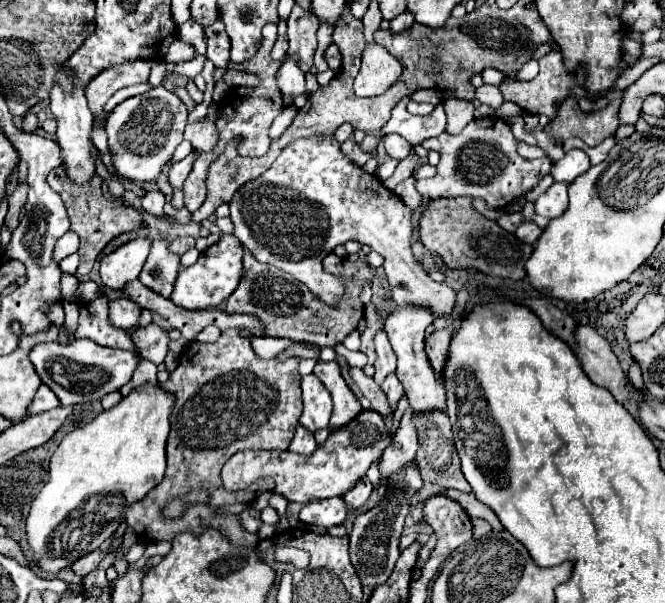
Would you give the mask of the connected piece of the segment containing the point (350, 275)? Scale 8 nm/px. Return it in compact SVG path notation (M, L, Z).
M244 249L244 275L240 279L238 289L228 297L224 311L228 315L248 313L248 315L258 317L266 337L288 337L292 341L312 341L320 347L338 345L346 339L348 333L352 333L358 327L360 319L364 317L364 305L360 301L360 289L362 289L364 281L372 279L372 269L364 261L350 263L348 259L342 259L334 253L330 253L322 261L322 265L328 273L344 279L346 291L344 291L338 307L322 303L320 299L314 297L314 293L304 283L296 281L292 275L288 275L276 267L258 263L254 259L254 255L248 249Z

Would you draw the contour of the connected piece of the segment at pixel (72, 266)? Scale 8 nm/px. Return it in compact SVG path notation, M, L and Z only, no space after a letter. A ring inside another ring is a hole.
M74 253L66 258L64 258L60 263L60 269L65 273L70 273L72 275L76 274L79 265L79 255Z

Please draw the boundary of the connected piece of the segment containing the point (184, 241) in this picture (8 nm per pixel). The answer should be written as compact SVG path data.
M178 237L178 239L174 239L174 243L172 243L172 251L176 251L176 253L186 253L188 249L192 249L192 247L196 247L196 239L194 237Z

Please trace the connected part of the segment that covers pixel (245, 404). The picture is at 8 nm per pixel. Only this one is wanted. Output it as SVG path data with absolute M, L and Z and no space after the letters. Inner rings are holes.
M230 327L222 331L220 339L214 343L188 343L184 349L178 367L172 371L170 379L164 383L168 391L176 395L176 407L172 411L172 431L168 437L168 447L166 447L166 457L168 457L168 469L164 481L154 487L142 501L132 503L126 511L126 523L138 533L140 539L146 541L172 541L180 531L194 531L200 533L200 527L208 525L220 529L226 537L232 537L230 541L236 545L244 547L254 547L258 545L258 535L248 533L241 526L237 515L230 513L218 513L220 507L232 505L232 503L252 503L262 491L274 489L274 485L250 485L246 491L226 491L222 481L220 481L220 471L222 465L238 451L244 449L276 449L276 451L286 451L292 437L294 429L298 425L298 419L302 415L302 389L300 389L300 373L298 373L298 357L288 357L288 359L270 359L270 361L260 361L252 353L250 339L240 335L242 329ZM192 489L202 489L208 491L208 503L200 503L200 517L198 515L198 505L186 511L184 517L176 519L166 519L162 515L162 509L174 499L174 497L184 497Z

